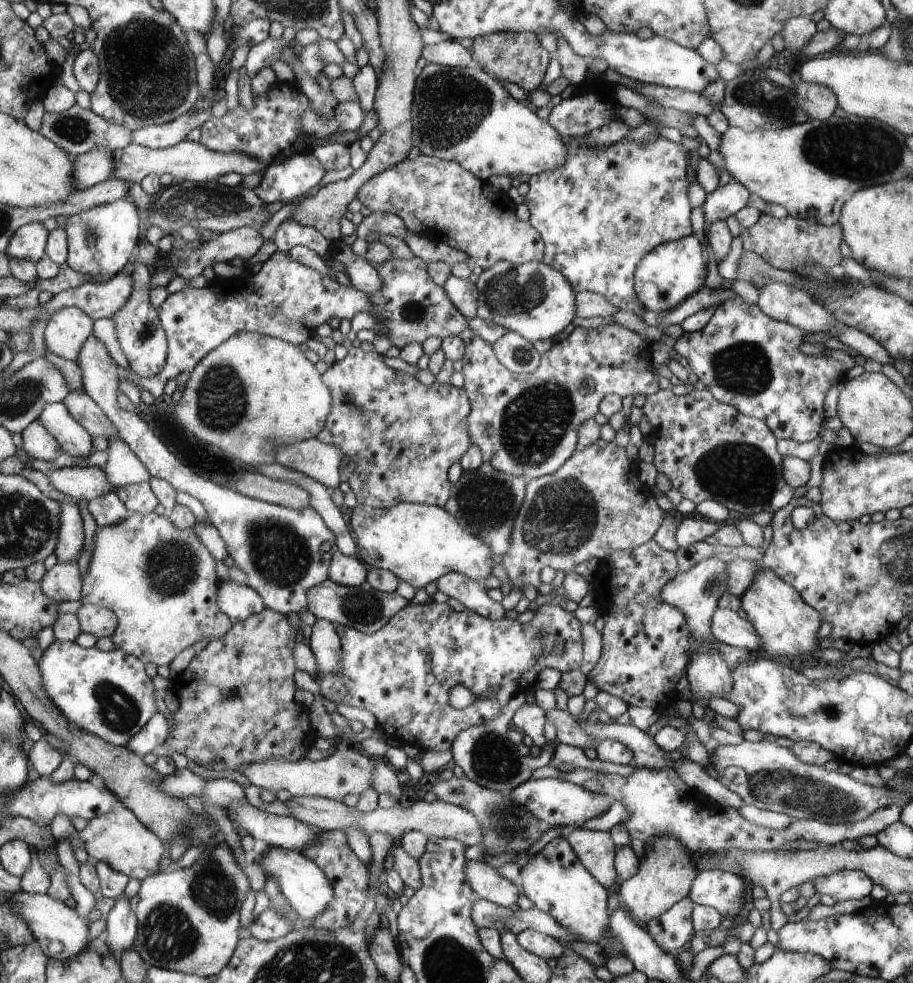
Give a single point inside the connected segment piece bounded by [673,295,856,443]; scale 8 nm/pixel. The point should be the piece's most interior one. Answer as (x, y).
(746, 359)

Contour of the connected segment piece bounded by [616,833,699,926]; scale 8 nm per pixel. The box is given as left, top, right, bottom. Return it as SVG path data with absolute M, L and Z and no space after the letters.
M670 833L654 835L643 840L645 855L639 862L637 873L616 887L619 904L626 909L642 926L658 918L665 910L684 898L688 898L699 868L688 847Z

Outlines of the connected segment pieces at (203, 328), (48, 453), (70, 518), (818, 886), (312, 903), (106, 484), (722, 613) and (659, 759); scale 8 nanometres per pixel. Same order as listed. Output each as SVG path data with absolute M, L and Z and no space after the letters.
M277 250L275 251L268 260L266 260L259 272L249 273L246 277L242 277L242 280L238 280L238 300L236 300L236 282L234 280L225 279L226 284L226 292L222 294L222 298L220 298L220 281L221 279L215 279L208 282L207 286L202 288L193 288L193 287L185 287L182 290L168 294L167 298L164 302L158 307L158 314L161 314L161 325L165 329L166 336L168 338L168 360L165 362L164 368L160 373L157 374L156 377L152 377L149 379L145 379L144 377L139 377L135 374L134 378L136 378L136 382L132 380L132 376L130 376L130 380L133 382L133 385L138 388L138 391L146 390L150 392L150 394L155 397L160 396L164 392L164 386L166 386L166 382L171 378L176 378L178 374L182 374L182 372L193 372L193 369L200 364L200 362L206 357L206 354L209 354L214 349L217 348L223 342L229 340L230 337L233 337L236 333L260 333L261 335L276 337L282 339L283 341L294 343L296 346L311 344L310 340L315 339L316 335L314 334L314 330L316 330L316 326L320 326L320 324L324 324L324 322L328 323L330 318L348 318L351 320L352 316L354 316L357 312L366 312L373 316L373 307L371 306L371 302L365 293L362 291L356 290L351 285L349 288L345 288L345 286L341 286L336 278L327 277L326 275L320 274L312 268L307 267L306 265L301 265L299 262L296 262L288 253Z
M34 419L21 432L22 444L27 456L36 460L52 460L62 451L57 439L43 425L40 419Z
M66 502L61 503L61 530L55 553L58 563L78 561L84 546L84 527L78 508Z
M844 869L822 875L810 881L817 892L828 894L836 901L870 896L872 879L860 869Z
M266 846L266 848L268 850L263 851L258 847L260 860L253 861L262 867L266 878L274 877L278 881L279 889L286 897L289 906L299 914L305 923L324 913L333 900L335 892L333 882L324 874L317 863L298 851L272 846Z
M98 466L62 467L49 472L47 479L56 490L75 500L91 501L116 490L106 471Z
M717 607L710 626L716 641L761 652L761 640L753 624L748 619L741 618L737 612Z
M586 719L577 722L581 729L600 743L604 739L618 741L629 746L633 752L636 767L672 767L675 770L674 755L666 754L650 738L649 733L632 725L621 725L611 722L593 723Z

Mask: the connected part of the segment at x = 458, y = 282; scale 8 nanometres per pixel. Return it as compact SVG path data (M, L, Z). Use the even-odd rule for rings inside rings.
M450 275L443 284L451 303L467 318L473 319L477 316L478 287L470 279L461 279Z

